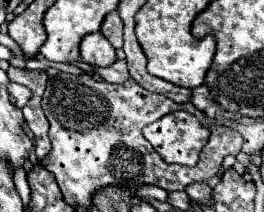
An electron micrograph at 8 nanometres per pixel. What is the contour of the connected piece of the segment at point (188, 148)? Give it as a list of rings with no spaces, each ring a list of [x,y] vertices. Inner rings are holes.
[[[174,111],[142,129],[144,137],[166,163],[196,165],[210,131],[186,111]]]

